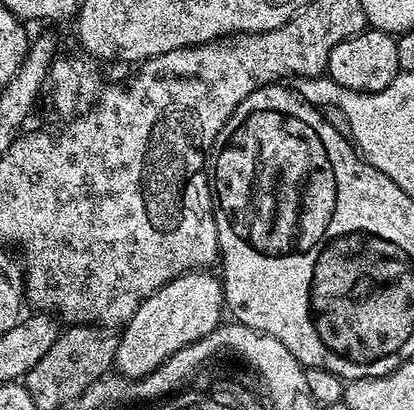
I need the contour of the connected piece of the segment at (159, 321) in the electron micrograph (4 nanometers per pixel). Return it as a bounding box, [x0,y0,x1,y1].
[113,270,224,378]

